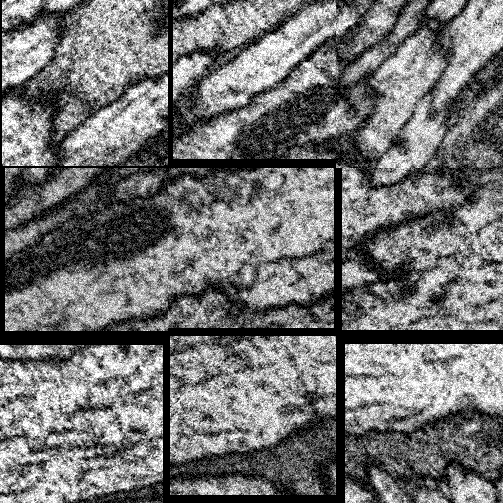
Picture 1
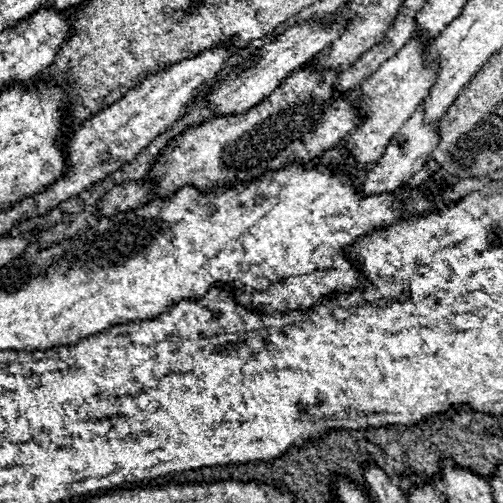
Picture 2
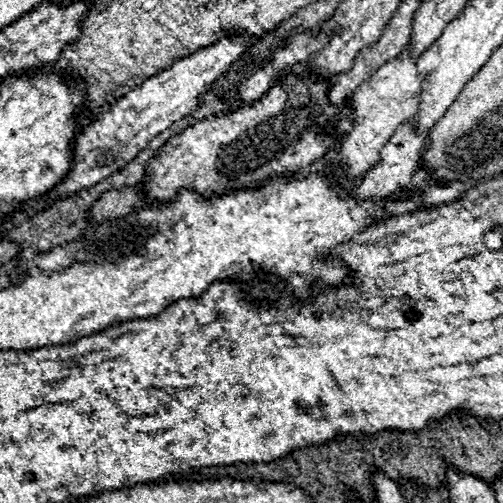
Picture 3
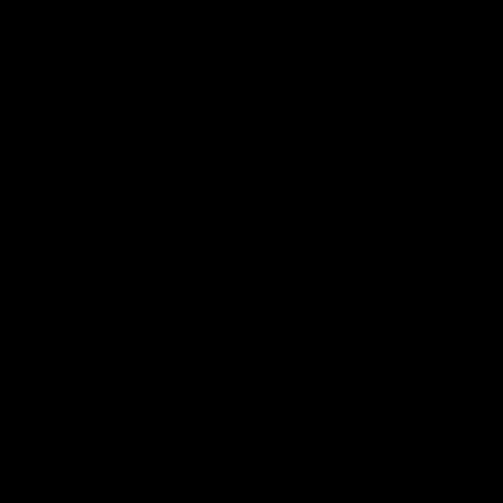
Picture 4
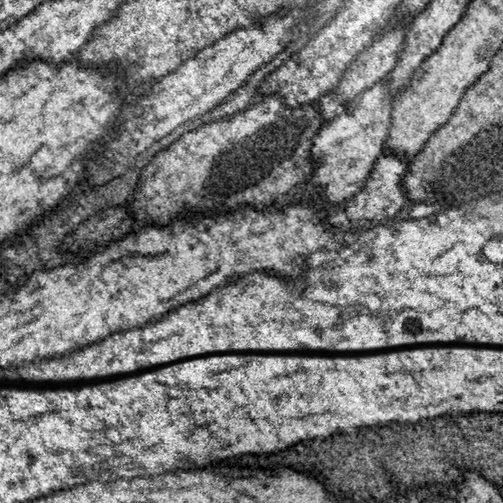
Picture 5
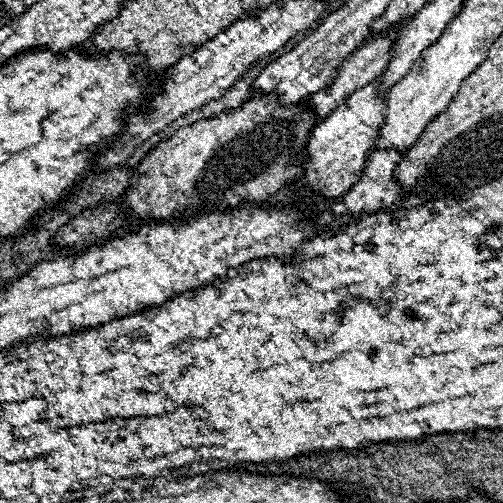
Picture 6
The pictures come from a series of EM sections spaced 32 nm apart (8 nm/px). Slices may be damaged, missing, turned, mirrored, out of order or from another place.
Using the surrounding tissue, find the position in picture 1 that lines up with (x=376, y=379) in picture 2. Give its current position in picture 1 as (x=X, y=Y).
(x=385, y=387)

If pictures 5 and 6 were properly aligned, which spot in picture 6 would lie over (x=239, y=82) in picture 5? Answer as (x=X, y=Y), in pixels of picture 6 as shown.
(x=239, y=76)

